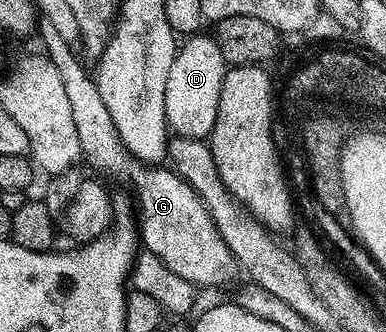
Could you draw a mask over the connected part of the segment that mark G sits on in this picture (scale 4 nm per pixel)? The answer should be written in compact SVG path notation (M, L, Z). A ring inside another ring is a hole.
M43 21L40 26L42 42L46 45L45 57L56 64L60 80L68 92L72 103L72 118L76 120L76 134L80 136L83 155L102 174L131 182L138 193L136 202L136 226L140 231L140 242L145 249L151 250L176 276L193 282L195 287L226 286L234 277L239 277L240 267L232 252L224 244L208 208L202 197L188 185L173 169L162 164L147 164L126 151L126 145L112 124L112 116L100 96L97 81L82 67L70 42L65 38L63 27Z

